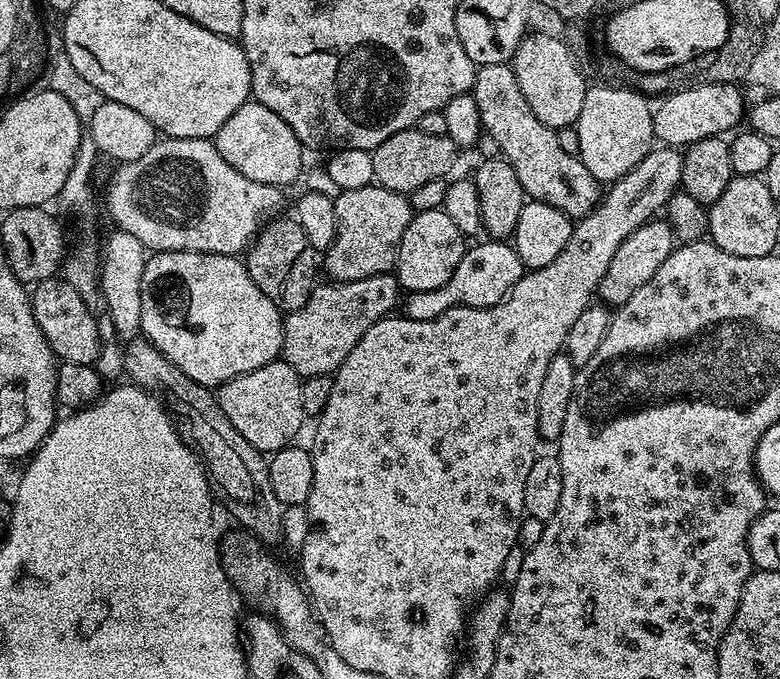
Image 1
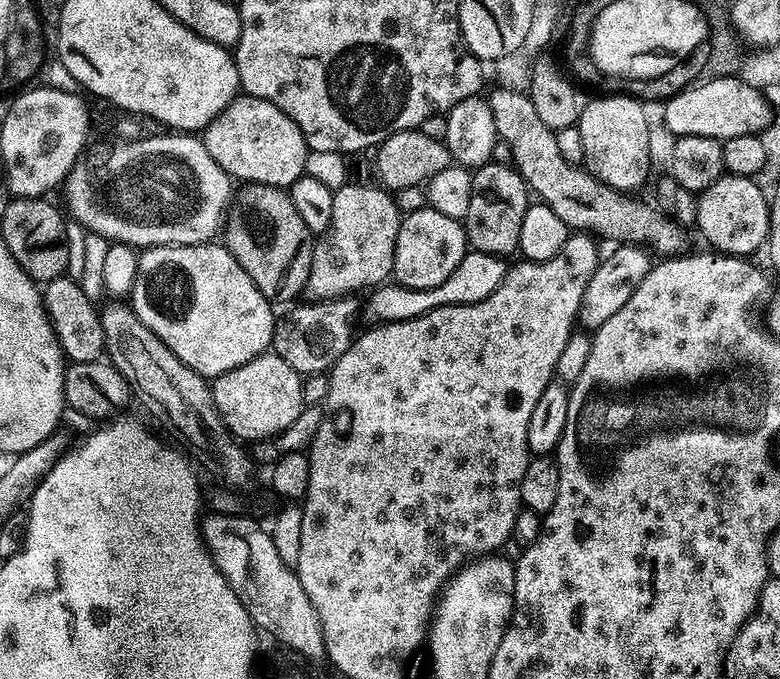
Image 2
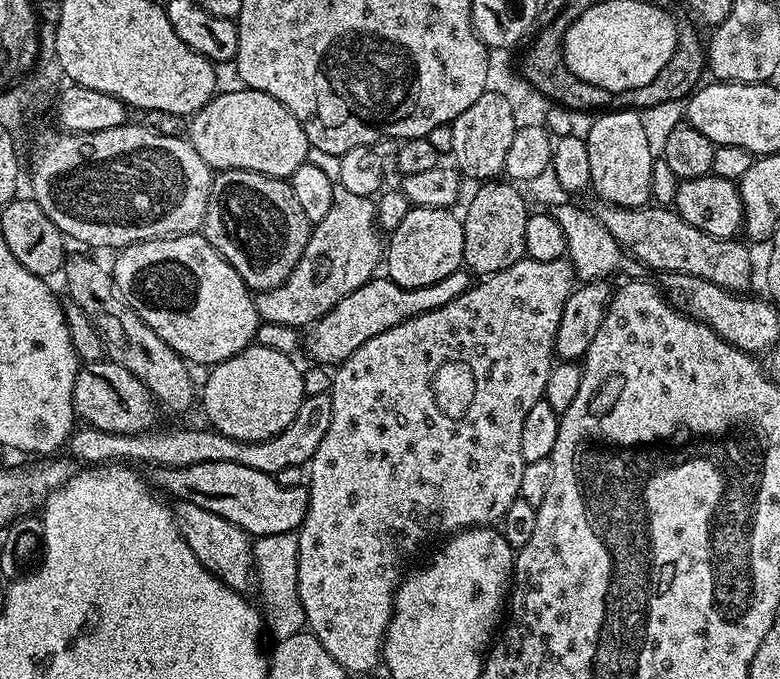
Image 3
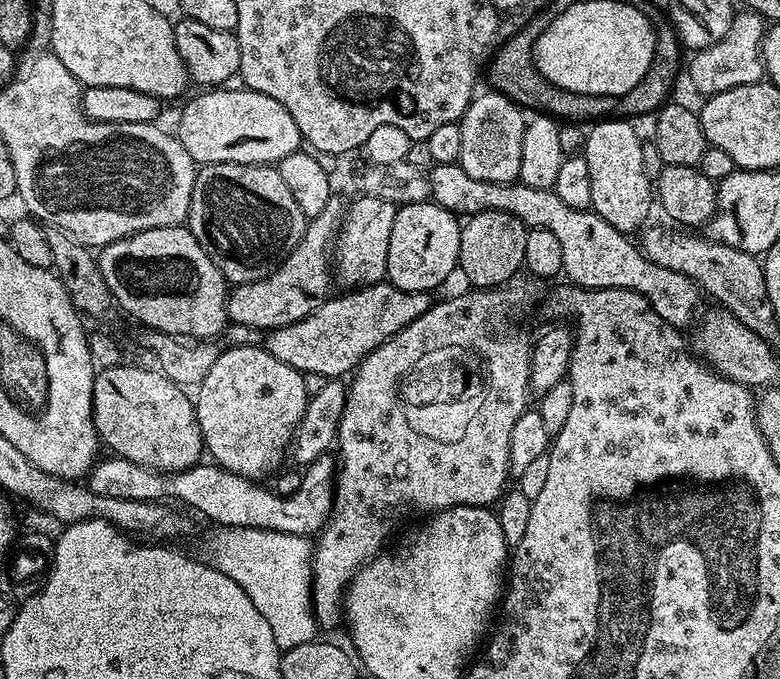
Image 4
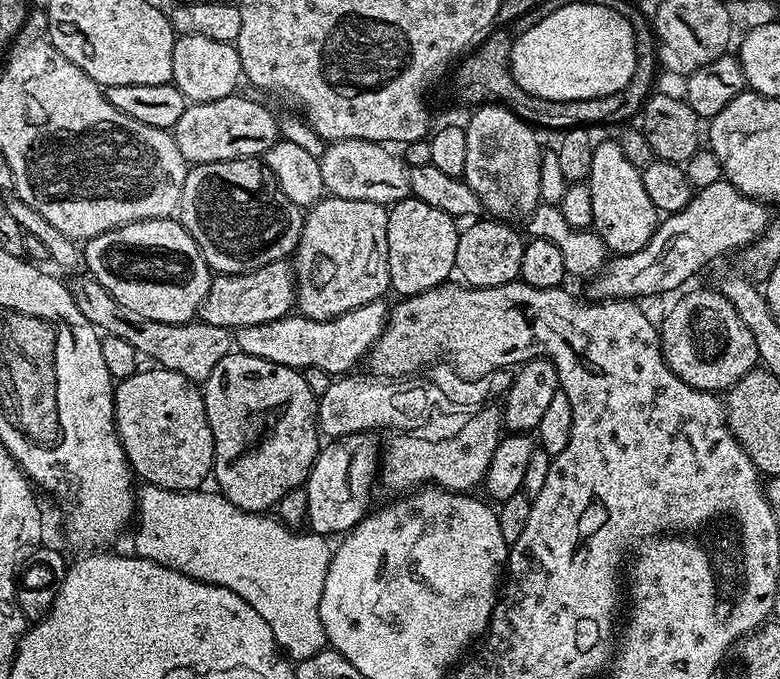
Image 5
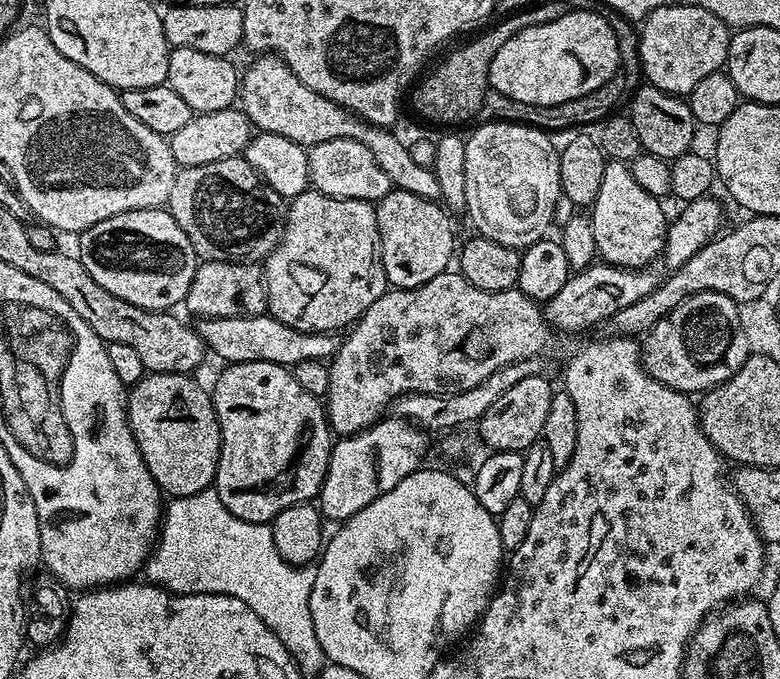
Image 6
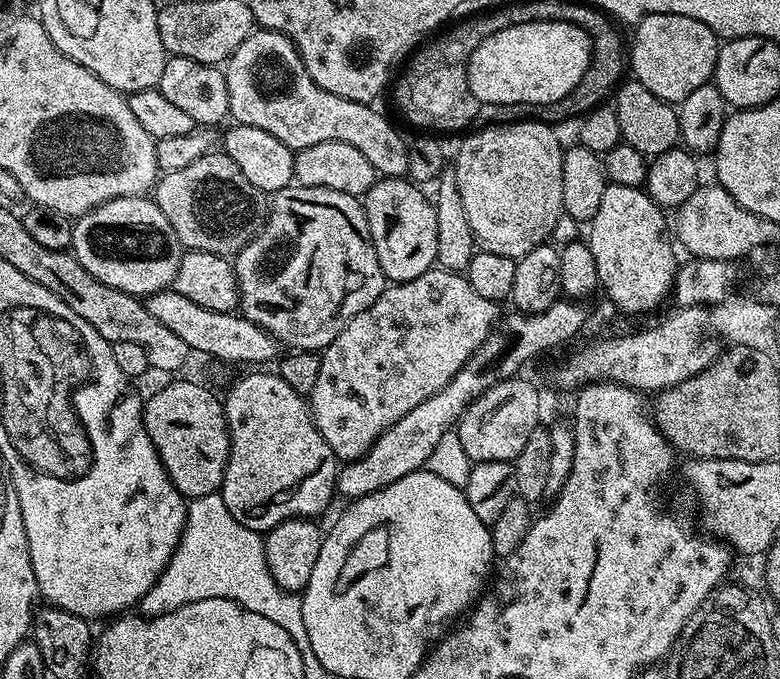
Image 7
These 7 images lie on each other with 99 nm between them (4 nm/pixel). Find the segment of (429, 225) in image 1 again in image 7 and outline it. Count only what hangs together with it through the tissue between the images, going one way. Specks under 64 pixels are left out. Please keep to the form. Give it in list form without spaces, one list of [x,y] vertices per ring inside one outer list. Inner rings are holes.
[[[385,176],[364,193],[362,203],[366,222],[370,226],[370,238],[378,254],[378,262],[384,271],[384,279],[401,284],[426,274],[437,263],[438,218],[436,205],[424,197],[425,189],[411,179]]]

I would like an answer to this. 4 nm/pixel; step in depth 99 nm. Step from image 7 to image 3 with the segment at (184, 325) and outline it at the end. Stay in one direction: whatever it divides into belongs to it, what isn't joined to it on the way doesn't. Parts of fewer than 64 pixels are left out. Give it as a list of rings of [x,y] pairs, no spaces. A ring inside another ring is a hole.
[[[467,271],[451,272],[446,278],[421,288],[403,288],[387,278],[373,278],[354,290],[354,294],[346,294],[334,310],[317,320],[307,329],[308,337],[303,337],[302,348],[313,356],[320,366],[339,366],[343,364],[358,346],[370,342],[370,338],[382,334],[382,330],[390,330],[410,318],[422,315],[423,312],[438,310],[446,306],[454,298],[458,298],[470,287],[470,276]],[[381,279],[381,280],[380,280]],[[469,279],[469,280],[468,280]]]

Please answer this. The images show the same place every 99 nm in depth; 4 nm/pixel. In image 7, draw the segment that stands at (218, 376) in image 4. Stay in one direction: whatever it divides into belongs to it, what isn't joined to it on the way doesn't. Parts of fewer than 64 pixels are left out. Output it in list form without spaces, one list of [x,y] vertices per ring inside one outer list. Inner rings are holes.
[[[252,370],[249,376],[244,376],[241,380],[236,380],[232,384],[232,389],[228,392],[228,397],[223,397],[224,417],[228,423],[228,437],[230,438],[230,454],[228,455],[228,465],[226,466],[226,474],[224,481],[220,487],[218,495],[224,500],[226,510],[230,510],[230,514],[234,518],[238,518],[238,522],[242,526],[246,526],[255,532],[266,534],[274,526],[278,526],[287,520],[297,518],[316,518],[319,512],[324,512],[331,502],[332,496],[336,492],[336,477],[338,475],[338,461],[336,456],[330,450],[330,446],[326,442],[326,438],[322,438],[322,434],[316,428],[316,423],[312,420],[312,409],[309,401],[305,397],[298,394],[298,390],[292,389],[287,382],[282,382],[282,378],[275,371],[264,372],[268,370]]]

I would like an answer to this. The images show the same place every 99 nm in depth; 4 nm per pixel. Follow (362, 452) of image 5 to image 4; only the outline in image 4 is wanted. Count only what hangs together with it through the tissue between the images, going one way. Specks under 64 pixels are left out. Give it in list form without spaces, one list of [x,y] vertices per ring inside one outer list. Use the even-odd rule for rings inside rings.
[[[328,454],[322,455],[314,463],[307,465],[300,477],[298,490],[294,490],[294,494],[289,496],[280,496],[271,487],[263,488],[263,483],[248,480],[215,462],[201,462],[181,472],[156,472],[153,468],[123,460],[118,455],[108,458],[112,460],[97,459],[86,477],[86,486],[94,494],[106,494],[110,498],[181,500],[176,502],[181,505],[189,504],[194,511],[201,512],[208,520],[214,520],[214,524],[218,526],[265,528],[312,538],[324,527],[332,512],[332,493],[338,464],[330,457]]]

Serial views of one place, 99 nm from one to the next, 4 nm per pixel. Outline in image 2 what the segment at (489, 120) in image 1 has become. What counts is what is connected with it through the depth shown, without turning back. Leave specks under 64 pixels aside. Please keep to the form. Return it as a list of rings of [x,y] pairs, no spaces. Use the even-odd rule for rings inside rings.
[[[497,87],[493,96],[487,97],[490,110],[493,111],[496,135],[512,147],[512,159],[517,172],[524,178],[525,184],[541,201],[566,222],[569,229],[581,233],[605,236],[616,240],[617,245],[635,244],[645,250],[651,250],[657,257],[671,258],[681,255],[688,244],[684,237],[685,229],[670,217],[664,215],[651,203],[643,204],[632,200],[631,195],[620,192],[604,184],[583,167],[568,164],[562,154],[558,154],[556,132],[538,118],[527,91]]]

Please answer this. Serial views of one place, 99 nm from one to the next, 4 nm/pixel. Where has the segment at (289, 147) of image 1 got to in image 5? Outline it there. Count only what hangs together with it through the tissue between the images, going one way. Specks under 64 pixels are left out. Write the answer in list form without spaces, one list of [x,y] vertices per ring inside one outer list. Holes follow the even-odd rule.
[[[233,94],[226,98],[218,98],[218,102],[202,102],[201,104],[189,103],[188,109],[178,118],[174,135],[178,150],[182,150],[182,158],[189,165],[209,164],[223,160],[247,160],[249,158],[263,157],[270,146],[274,146],[281,135],[280,128],[276,125],[276,116],[264,104],[251,100],[248,96]]]

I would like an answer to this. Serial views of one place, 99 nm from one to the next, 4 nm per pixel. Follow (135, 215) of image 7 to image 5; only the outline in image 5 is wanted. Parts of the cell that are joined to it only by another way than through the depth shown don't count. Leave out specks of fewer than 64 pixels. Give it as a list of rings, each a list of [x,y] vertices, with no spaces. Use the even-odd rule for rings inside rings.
[[[176,218],[130,222],[85,240],[82,244],[82,264],[92,279],[97,280],[111,296],[118,298],[126,310],[134,310],[134,314],[147,320],[167,324],[186,324],[197,319],[214,275],[202,250]]]

